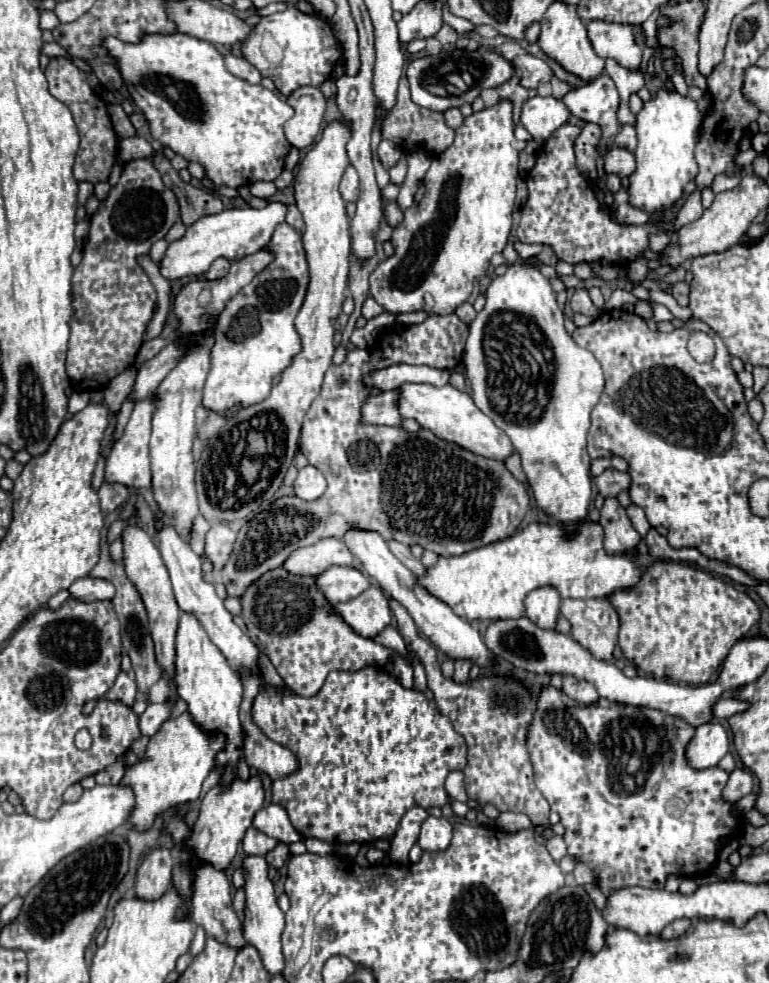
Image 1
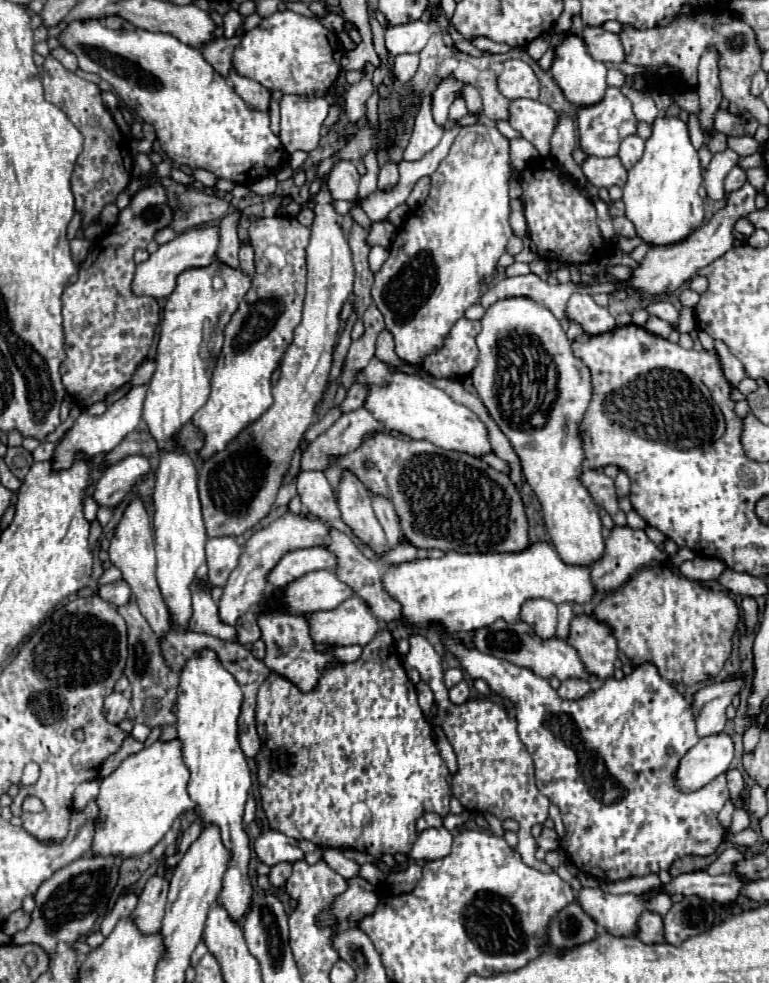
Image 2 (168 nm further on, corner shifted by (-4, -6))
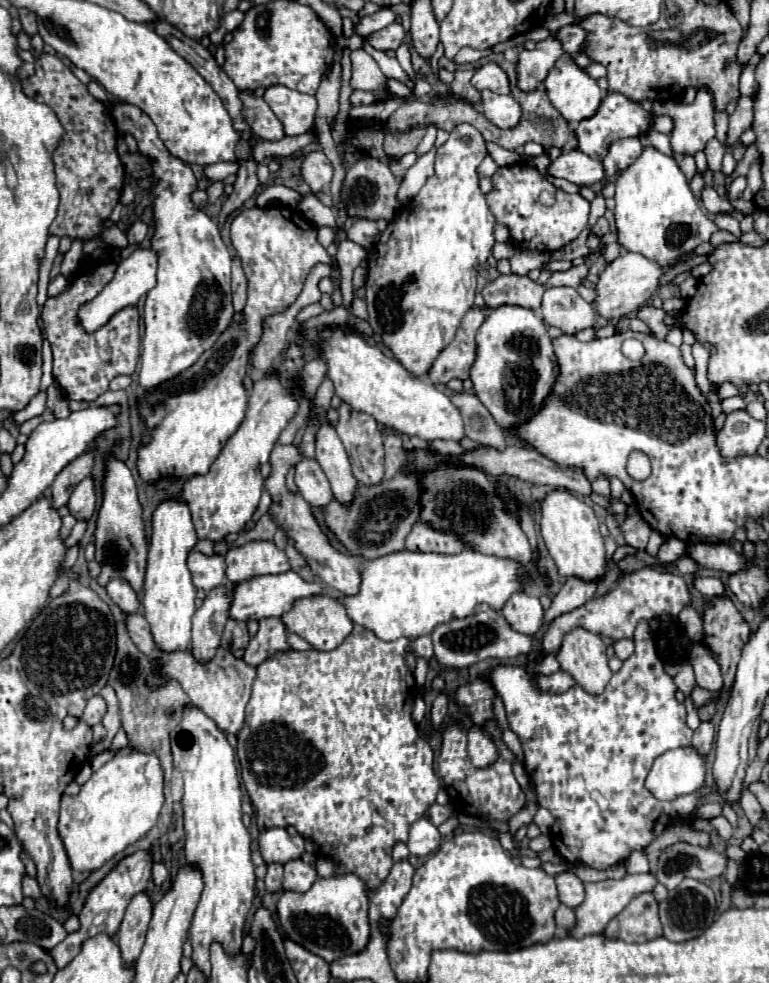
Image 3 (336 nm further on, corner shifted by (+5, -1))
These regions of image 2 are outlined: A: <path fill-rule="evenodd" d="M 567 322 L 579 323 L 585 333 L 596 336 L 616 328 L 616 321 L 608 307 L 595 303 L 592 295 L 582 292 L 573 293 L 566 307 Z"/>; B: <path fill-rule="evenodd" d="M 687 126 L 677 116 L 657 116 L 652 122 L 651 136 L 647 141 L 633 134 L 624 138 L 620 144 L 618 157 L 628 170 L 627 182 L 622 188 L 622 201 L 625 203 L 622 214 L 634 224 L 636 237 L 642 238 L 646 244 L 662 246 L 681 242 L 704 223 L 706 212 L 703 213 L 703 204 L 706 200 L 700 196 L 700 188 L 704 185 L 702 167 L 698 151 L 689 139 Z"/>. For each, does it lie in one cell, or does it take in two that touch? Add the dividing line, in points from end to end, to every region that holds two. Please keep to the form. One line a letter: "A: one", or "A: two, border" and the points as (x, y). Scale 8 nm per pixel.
A: one
B: two, border (645, 141), (642, 154), (628, 170)

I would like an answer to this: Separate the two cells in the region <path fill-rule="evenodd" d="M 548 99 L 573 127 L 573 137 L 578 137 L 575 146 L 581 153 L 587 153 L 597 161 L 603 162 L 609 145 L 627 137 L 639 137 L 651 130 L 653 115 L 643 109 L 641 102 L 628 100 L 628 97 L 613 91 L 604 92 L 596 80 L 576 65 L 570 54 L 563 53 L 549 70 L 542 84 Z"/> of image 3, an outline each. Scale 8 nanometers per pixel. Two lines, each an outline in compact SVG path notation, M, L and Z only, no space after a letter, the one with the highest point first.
M563 53L552 67L552 70L549 70L542 86L545 88L552 105L560 112L565 121L572 126L583 121L583 119L592 118L593 114L597 113L606 94L598 86L596 80L587 75L585 70L576 65L571 55L566 53Z
M607 91L597 113L593 114L592 118L583 119L583 121L574 125L573 137L575 138L575 135L578 137L578 143L575 143L575 146L581 153L587 153L597 161L603 162L609 151L609 145L613 141L627 137L639 137L651 130L652 122L653 115L643 109L641 102L628 100L628 97L621 93Z

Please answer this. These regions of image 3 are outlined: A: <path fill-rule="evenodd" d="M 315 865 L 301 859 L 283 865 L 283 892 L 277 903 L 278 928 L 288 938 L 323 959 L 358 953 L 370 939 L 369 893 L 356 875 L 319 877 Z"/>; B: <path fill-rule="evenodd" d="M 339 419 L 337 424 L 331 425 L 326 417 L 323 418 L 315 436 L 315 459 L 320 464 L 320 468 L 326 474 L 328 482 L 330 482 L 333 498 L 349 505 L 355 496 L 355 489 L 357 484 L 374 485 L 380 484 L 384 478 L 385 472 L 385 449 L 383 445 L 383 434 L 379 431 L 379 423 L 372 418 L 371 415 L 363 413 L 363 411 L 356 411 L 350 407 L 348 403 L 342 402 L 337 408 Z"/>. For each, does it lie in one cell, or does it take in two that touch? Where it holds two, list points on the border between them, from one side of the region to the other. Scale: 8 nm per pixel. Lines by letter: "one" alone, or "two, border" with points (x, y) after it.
A: two, border (318, 876), (303, 892), (283, 890)
B: two, border (335, 426), (336, 434), (348, 455), (352, 476), (358, 482)

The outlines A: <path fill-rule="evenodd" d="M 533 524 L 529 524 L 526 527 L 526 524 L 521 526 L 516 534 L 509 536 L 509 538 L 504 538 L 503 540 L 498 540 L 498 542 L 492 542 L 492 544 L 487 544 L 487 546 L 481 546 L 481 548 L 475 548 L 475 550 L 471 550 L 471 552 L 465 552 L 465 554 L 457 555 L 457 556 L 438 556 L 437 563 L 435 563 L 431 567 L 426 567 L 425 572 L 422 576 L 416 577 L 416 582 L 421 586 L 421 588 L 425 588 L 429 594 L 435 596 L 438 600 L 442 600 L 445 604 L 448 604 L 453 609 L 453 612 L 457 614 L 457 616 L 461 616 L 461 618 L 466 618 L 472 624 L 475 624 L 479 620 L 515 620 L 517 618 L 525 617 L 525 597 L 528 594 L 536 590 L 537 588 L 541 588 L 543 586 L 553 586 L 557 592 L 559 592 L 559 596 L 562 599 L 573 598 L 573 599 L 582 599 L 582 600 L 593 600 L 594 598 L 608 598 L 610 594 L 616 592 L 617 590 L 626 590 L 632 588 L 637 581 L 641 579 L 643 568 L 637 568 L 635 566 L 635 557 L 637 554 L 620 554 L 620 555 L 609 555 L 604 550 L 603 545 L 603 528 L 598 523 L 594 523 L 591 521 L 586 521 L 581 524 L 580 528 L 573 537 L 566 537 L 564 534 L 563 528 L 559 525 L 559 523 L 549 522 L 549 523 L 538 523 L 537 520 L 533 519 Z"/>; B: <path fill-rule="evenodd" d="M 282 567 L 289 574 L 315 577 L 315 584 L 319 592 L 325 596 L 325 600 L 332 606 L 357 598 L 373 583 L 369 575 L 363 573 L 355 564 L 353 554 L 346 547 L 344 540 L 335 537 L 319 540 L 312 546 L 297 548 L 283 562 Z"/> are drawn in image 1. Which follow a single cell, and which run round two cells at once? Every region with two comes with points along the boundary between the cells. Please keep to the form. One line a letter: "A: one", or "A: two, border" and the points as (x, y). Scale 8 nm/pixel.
A: one
B: two, border (356, 565), (329, 566), (315, 577)

